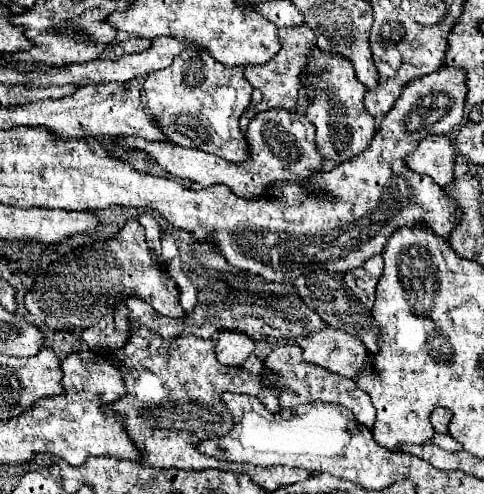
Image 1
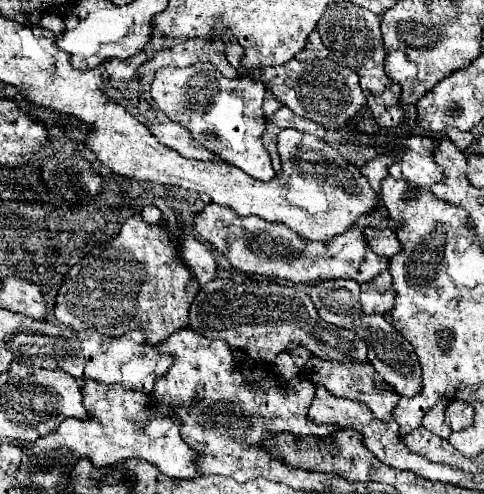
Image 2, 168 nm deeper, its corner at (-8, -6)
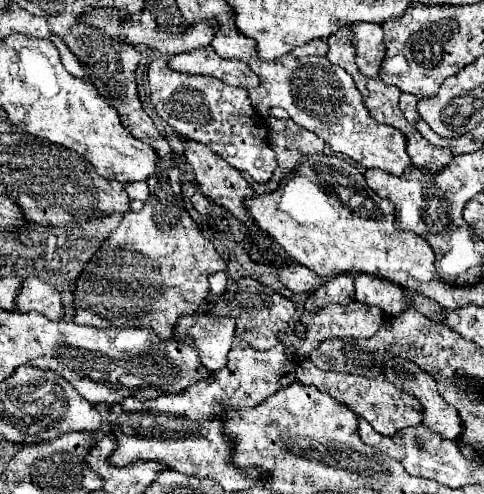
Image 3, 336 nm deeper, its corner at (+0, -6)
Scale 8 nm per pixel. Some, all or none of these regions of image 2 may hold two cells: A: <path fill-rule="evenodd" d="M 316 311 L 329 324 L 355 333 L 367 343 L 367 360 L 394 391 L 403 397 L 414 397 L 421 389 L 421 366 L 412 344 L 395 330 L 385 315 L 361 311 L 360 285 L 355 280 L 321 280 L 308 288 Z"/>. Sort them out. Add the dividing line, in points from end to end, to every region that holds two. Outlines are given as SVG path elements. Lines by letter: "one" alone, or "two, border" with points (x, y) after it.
A: one

